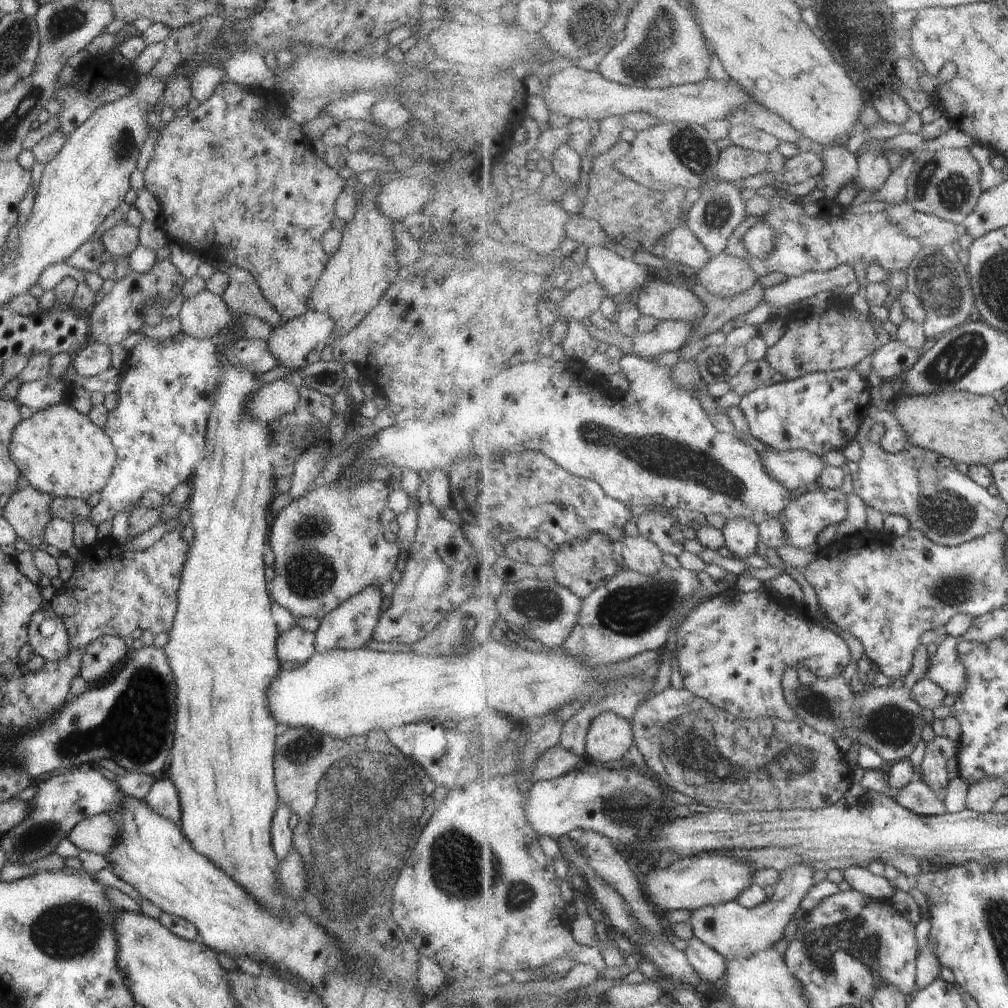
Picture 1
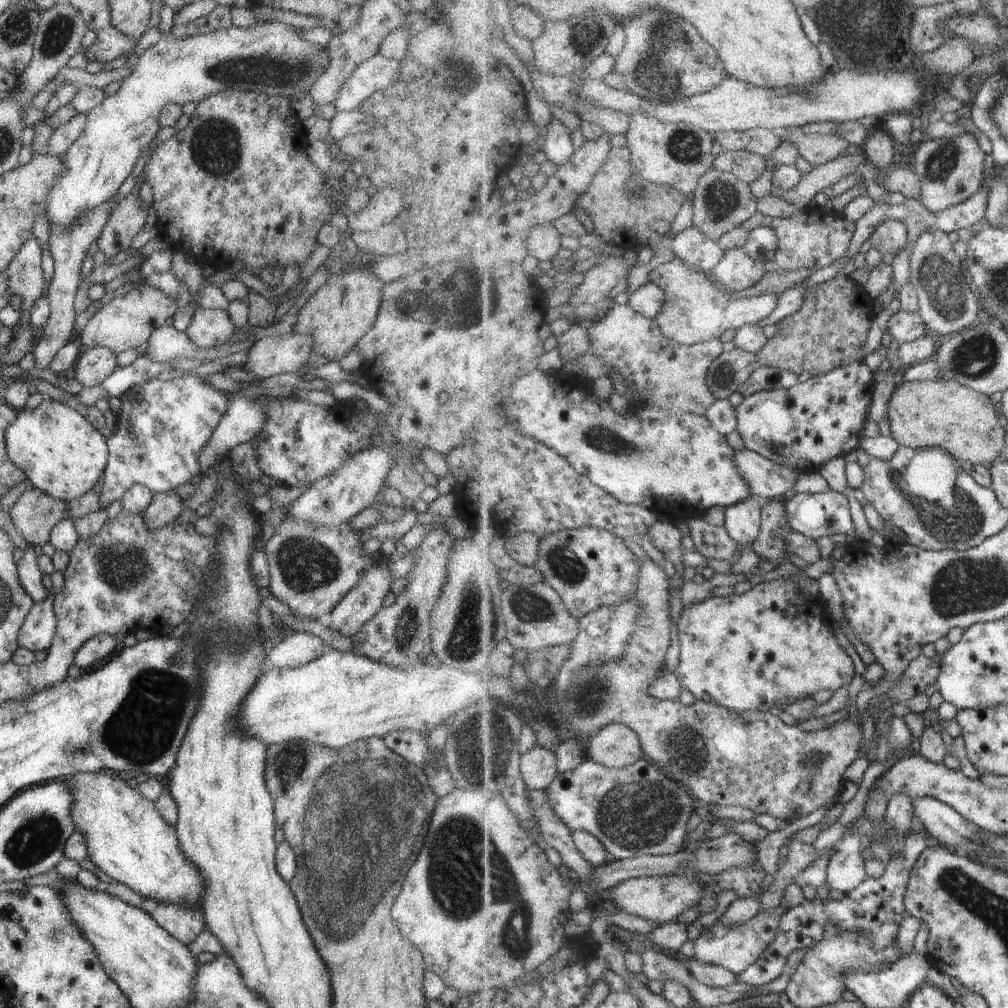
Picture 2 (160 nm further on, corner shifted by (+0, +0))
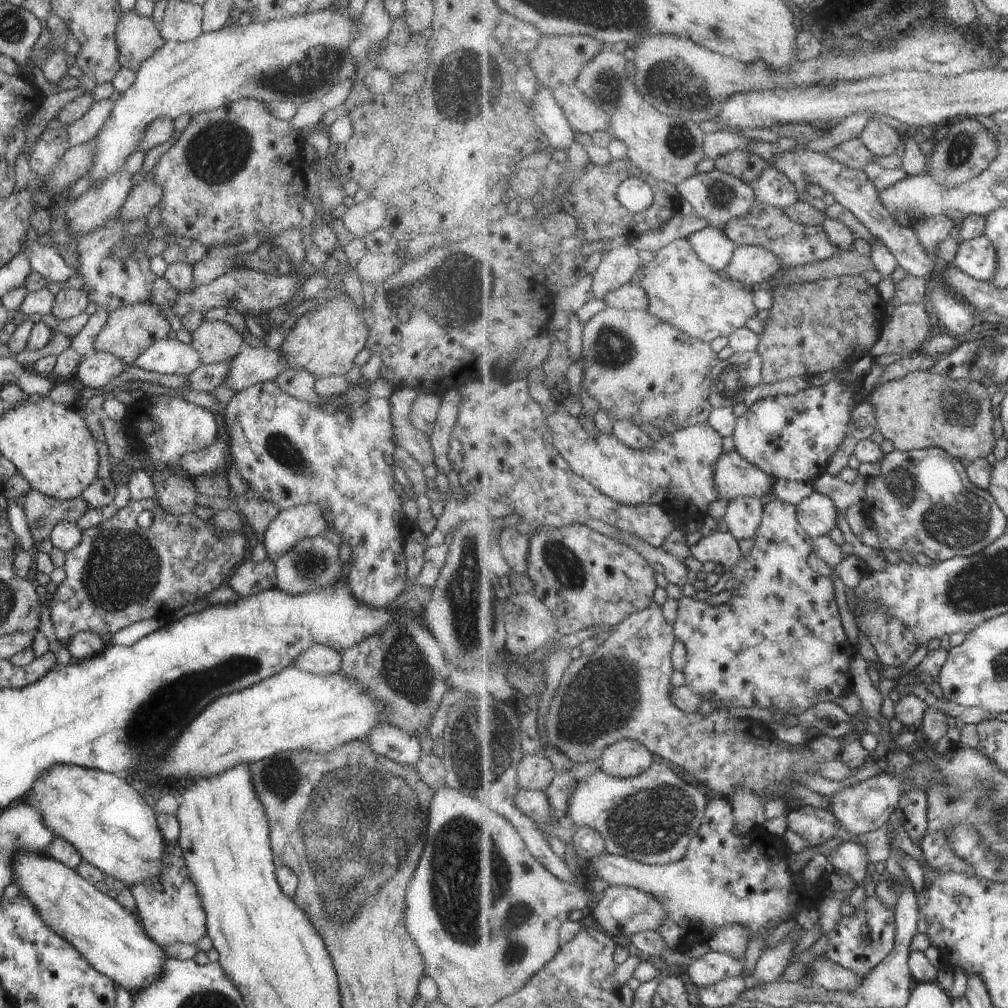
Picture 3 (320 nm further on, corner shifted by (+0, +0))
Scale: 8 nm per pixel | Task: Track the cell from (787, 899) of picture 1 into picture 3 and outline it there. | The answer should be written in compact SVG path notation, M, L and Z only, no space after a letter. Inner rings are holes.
M709 951L688 966L689 982L701 990L728 978L740 977L745 968L744 960L737 960L725 953Z

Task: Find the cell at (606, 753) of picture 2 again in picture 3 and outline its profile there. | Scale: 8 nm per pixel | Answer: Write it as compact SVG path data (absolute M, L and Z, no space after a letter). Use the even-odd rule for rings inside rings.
M623 739L605 749L600 758L600 768L609 776L630 779L647 772L656 758L644 744L633 739Z

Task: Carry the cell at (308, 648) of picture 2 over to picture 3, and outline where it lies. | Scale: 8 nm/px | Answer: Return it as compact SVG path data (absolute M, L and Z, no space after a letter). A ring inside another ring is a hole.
M312 644L295 660L296 669L311 673L337 673L340 670L341 655L328 646Z

